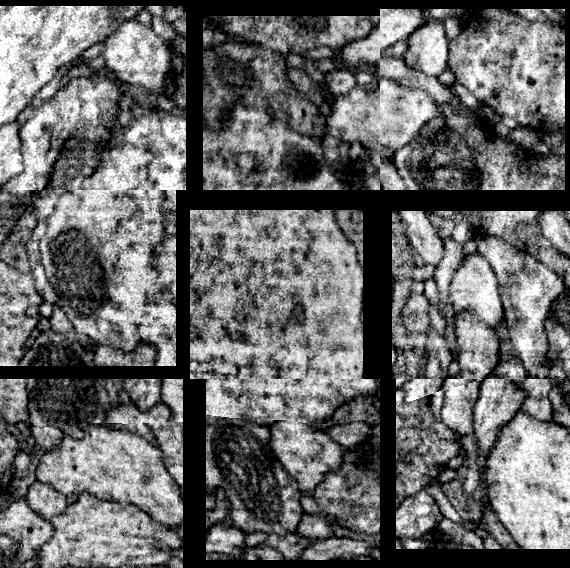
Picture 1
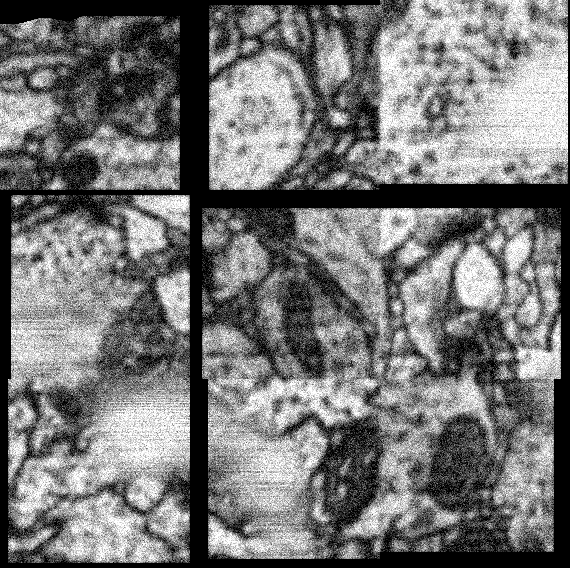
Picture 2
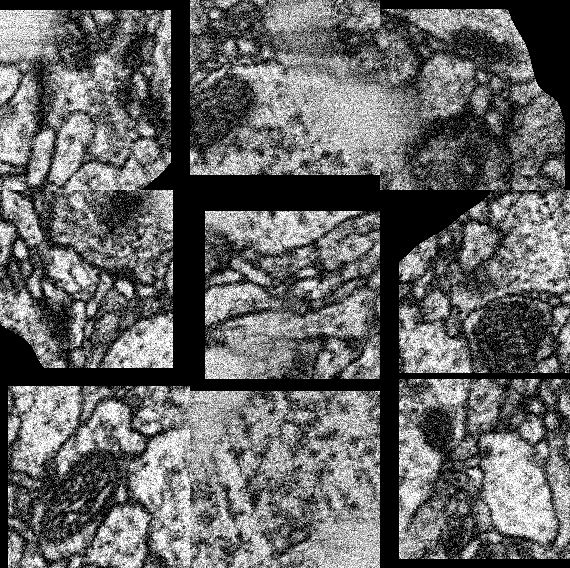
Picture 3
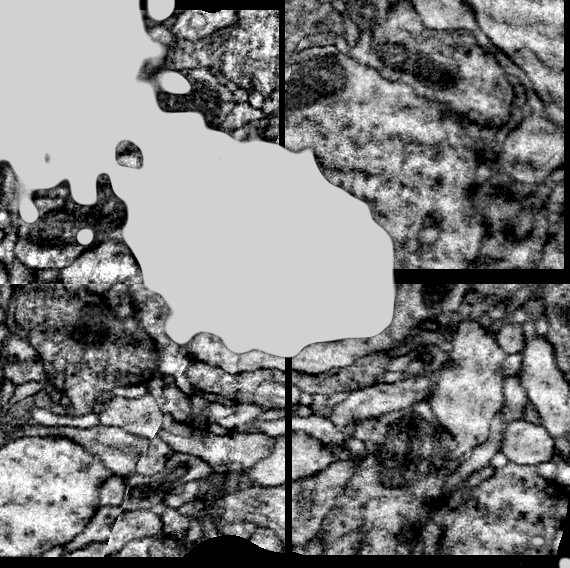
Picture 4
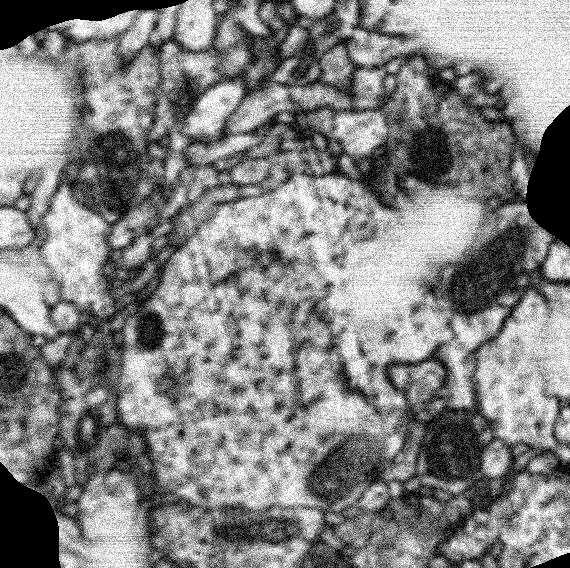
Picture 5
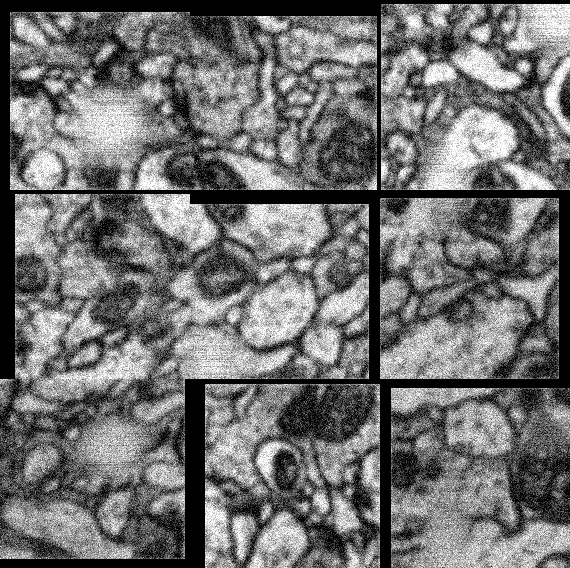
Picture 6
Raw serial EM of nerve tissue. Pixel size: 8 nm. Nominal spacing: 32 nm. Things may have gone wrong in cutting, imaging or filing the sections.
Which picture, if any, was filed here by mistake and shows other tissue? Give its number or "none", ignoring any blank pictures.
6

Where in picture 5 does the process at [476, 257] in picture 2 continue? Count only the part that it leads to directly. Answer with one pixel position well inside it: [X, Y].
[206, 120]

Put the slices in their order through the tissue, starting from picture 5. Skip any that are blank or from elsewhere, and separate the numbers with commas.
5, 4, 1, 3, 2

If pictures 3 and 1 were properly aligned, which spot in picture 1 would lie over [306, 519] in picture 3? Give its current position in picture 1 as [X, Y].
[287, 301]

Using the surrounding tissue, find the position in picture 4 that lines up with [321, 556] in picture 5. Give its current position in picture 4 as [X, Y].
[363, 12]

